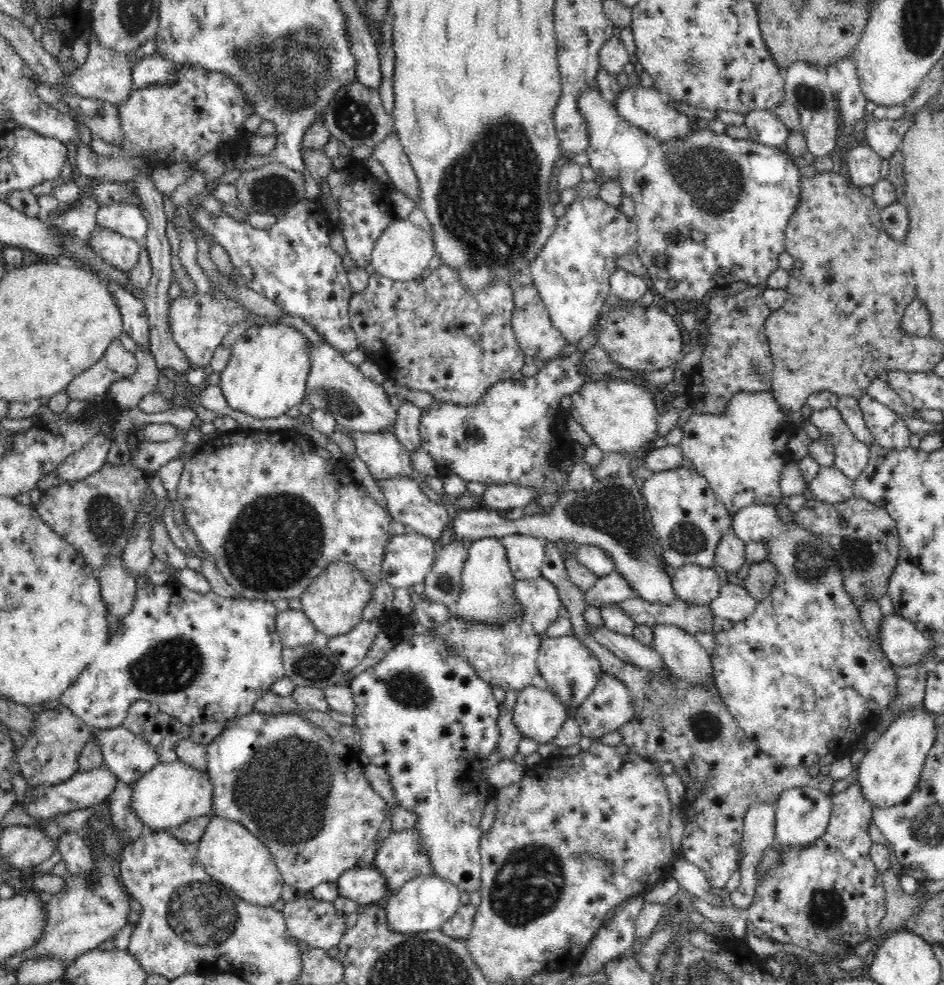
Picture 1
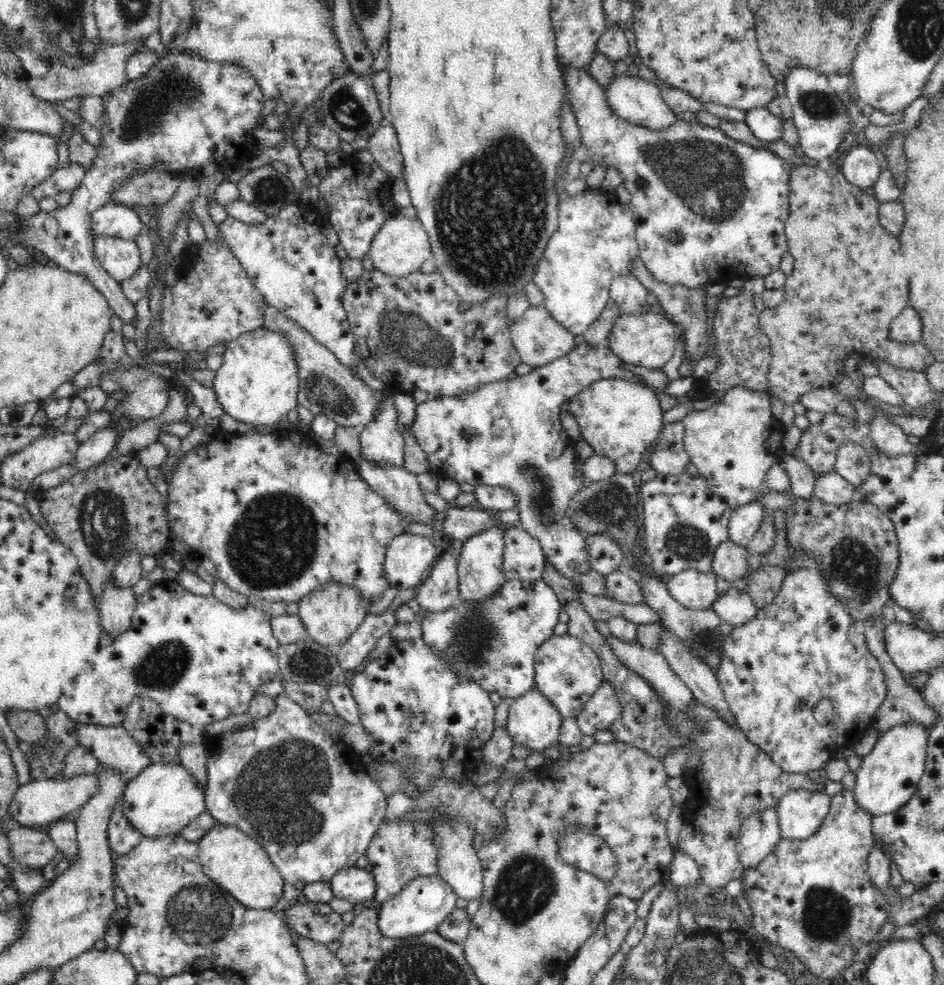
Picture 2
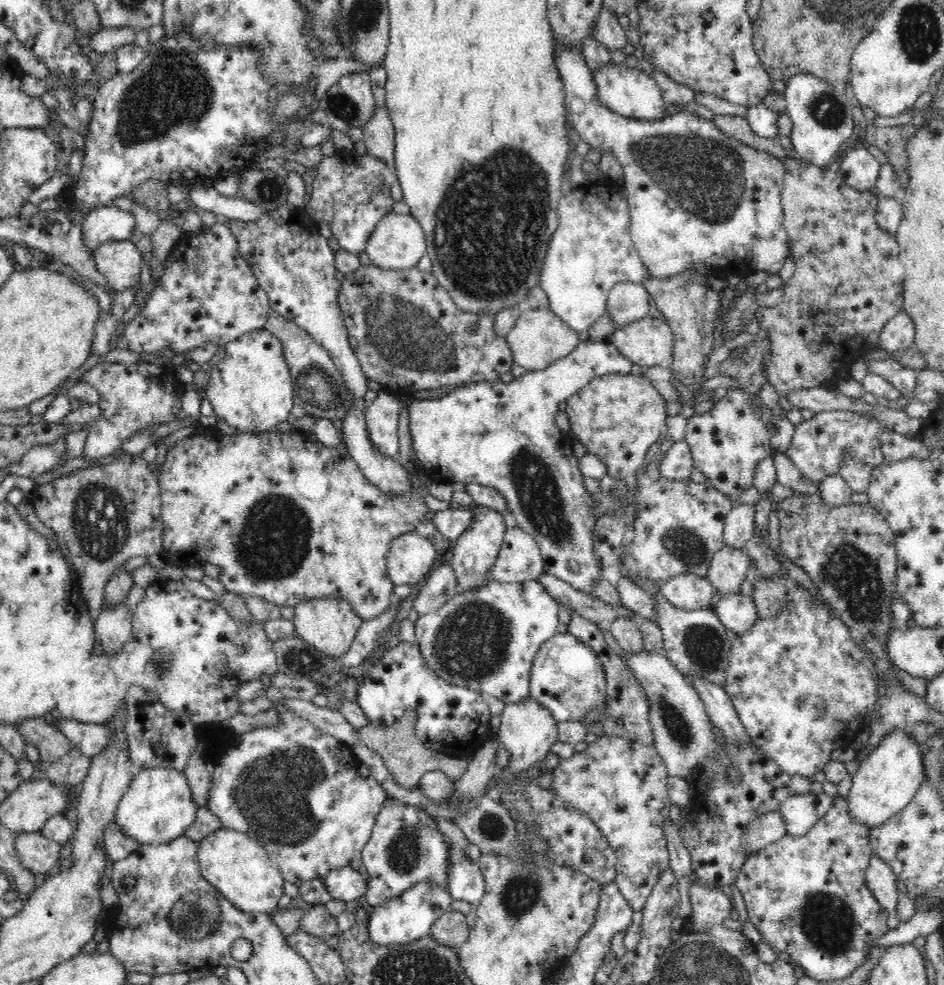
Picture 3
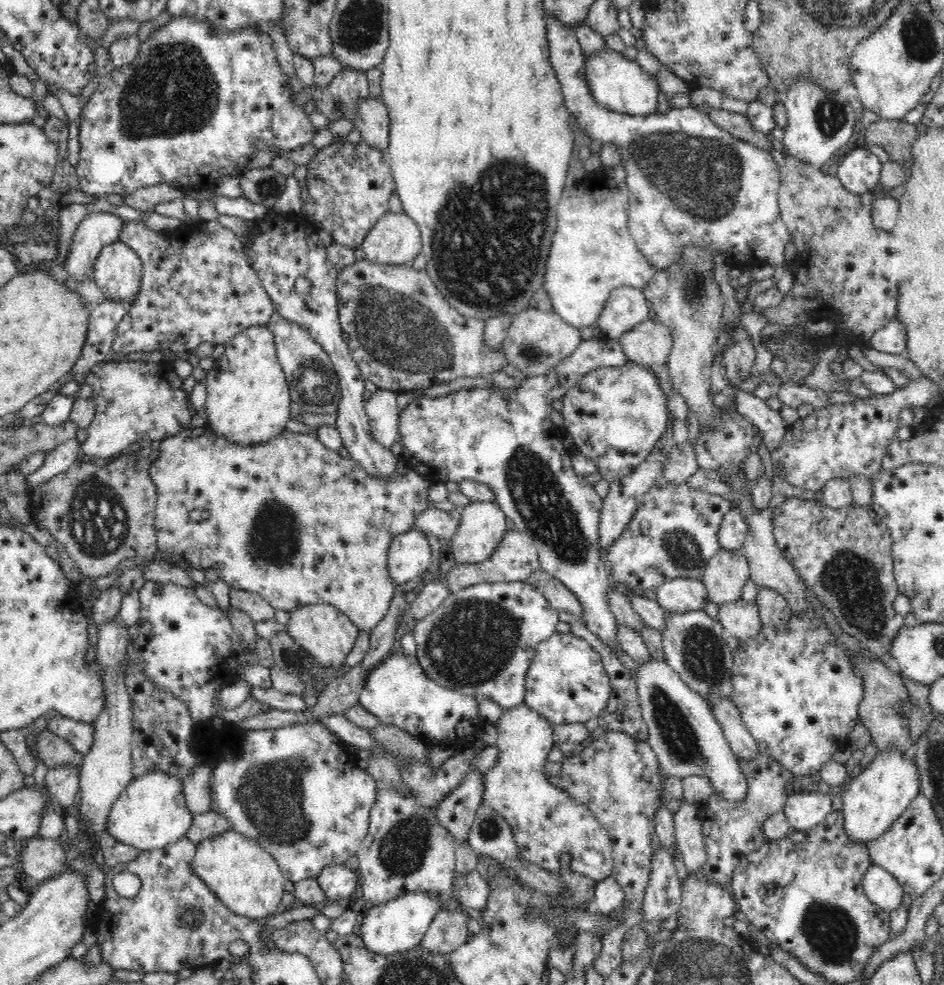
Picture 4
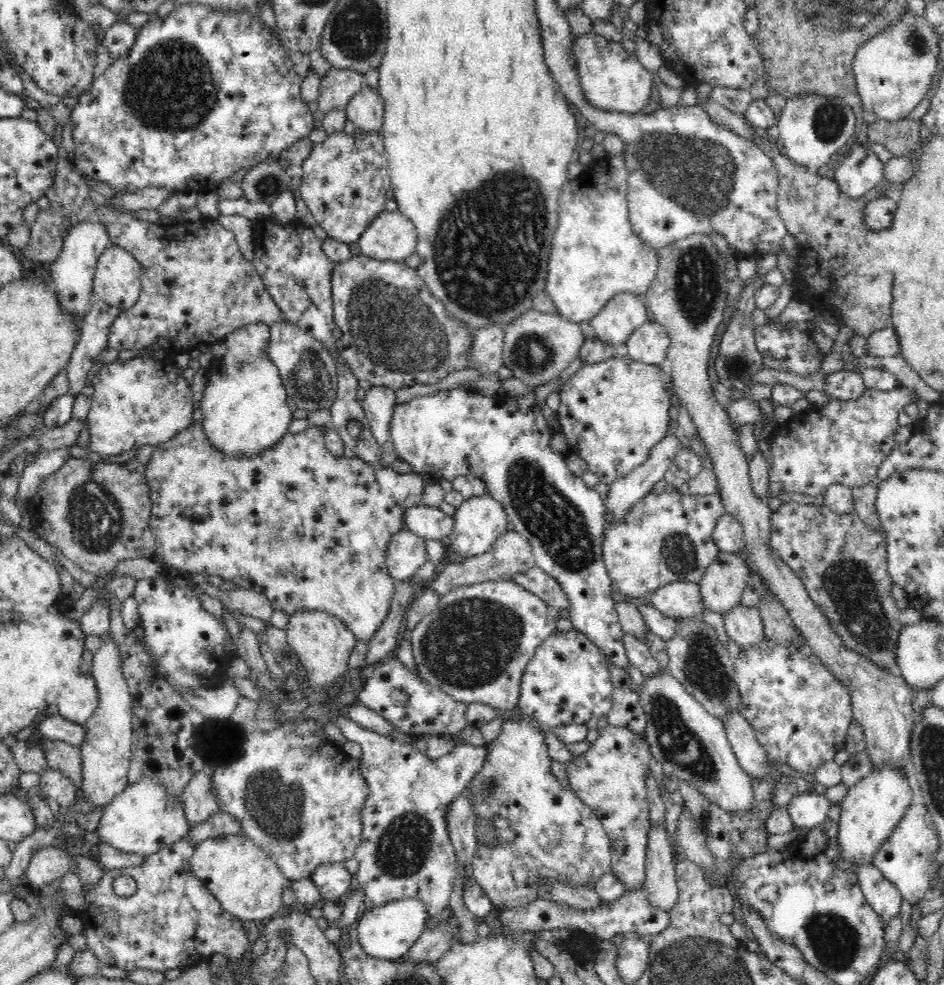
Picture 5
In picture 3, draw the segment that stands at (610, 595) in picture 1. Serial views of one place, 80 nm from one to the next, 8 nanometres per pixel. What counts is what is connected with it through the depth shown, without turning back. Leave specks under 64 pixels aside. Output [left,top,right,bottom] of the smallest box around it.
[616,575,656,621]

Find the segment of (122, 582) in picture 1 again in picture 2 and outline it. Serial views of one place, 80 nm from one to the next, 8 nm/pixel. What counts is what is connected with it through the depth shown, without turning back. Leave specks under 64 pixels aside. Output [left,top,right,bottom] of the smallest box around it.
[98,578,137,640]

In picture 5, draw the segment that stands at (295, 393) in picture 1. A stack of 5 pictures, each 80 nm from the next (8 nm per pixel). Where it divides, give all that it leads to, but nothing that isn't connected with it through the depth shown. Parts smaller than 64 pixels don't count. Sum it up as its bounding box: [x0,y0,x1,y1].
[201,323,293,456]

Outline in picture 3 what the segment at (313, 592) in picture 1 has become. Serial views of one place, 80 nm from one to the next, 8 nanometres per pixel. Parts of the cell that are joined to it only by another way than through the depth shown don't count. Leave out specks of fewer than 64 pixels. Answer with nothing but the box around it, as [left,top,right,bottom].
[293,598,363,659]

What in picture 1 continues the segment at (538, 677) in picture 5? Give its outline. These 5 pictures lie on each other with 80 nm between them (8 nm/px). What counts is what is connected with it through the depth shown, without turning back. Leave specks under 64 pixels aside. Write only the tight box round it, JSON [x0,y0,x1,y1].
[537,635,604,709]

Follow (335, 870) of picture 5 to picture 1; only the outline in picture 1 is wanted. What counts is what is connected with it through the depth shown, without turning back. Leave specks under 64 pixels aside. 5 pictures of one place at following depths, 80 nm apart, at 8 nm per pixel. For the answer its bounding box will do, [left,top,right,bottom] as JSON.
[336,865,386,905]

